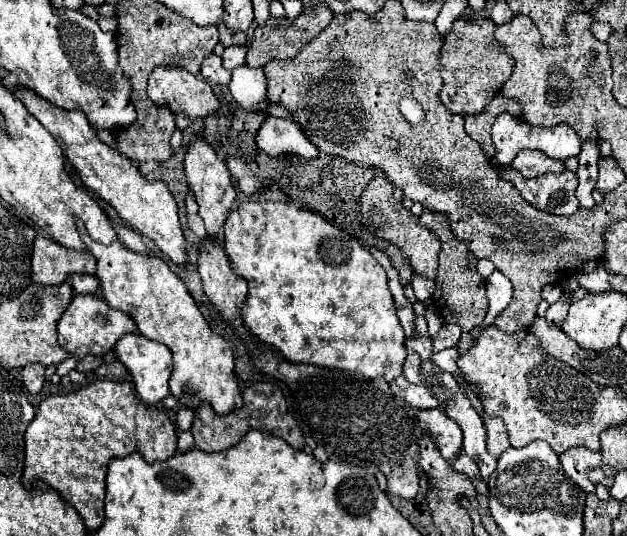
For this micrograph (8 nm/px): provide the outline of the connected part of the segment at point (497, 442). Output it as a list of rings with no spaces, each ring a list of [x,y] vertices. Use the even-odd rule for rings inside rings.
[[[481,412],[481,418],[483,418],[483,424],[485,424],[485,432],[487,432],[487,450],[495,458],[499,458],[499,454],[509,448],[505,424],[499,416],[489,416],[485,412]]]

